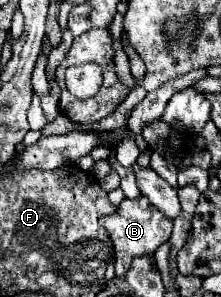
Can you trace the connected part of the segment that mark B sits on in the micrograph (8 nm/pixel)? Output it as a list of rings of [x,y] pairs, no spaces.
[[[139,197],[139,199],[123,199],[121,205],[117,207],[117,211],[113,215],[105,215],[99,219],[99,225],[103,225],[103,229],[107,231],[107,235],[113,241],[115,247],[115,273],[119,277],[123,277],[127,273],[127,267],[131,265],[133,257],[145,255],[145,253],[155,253],[159,245],[167,243],[171,229],[173,229],[173,221],[167,219],[157,207],[151,205],[151,201],[147,197]]]

